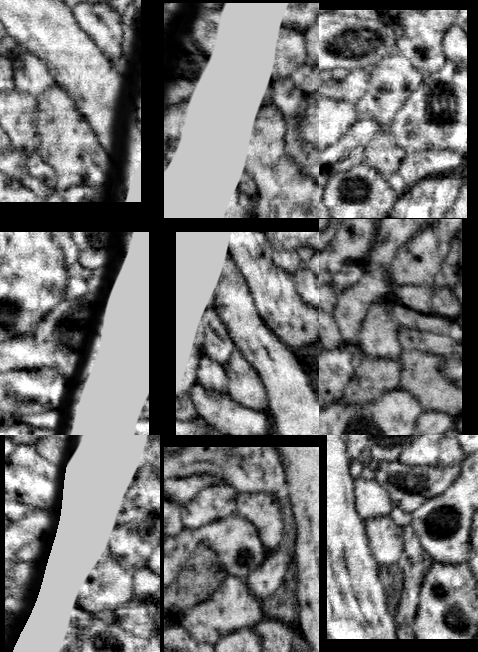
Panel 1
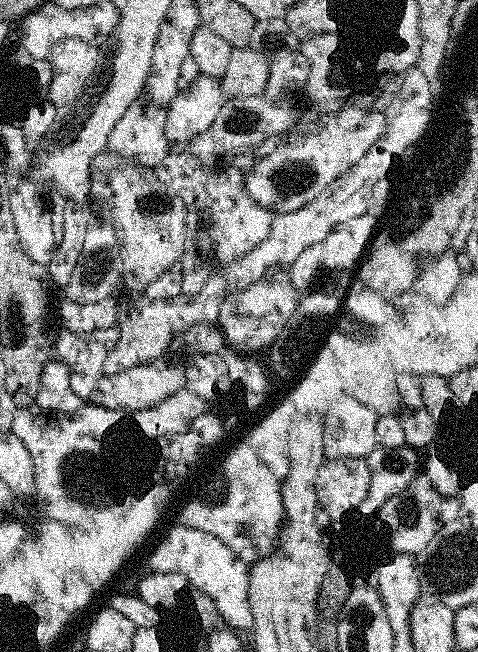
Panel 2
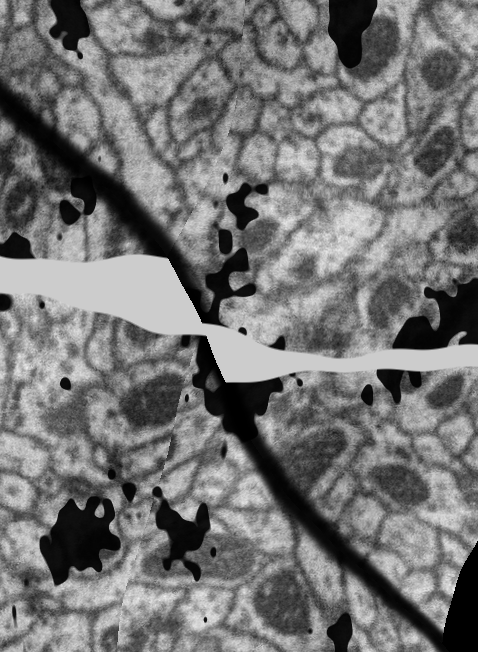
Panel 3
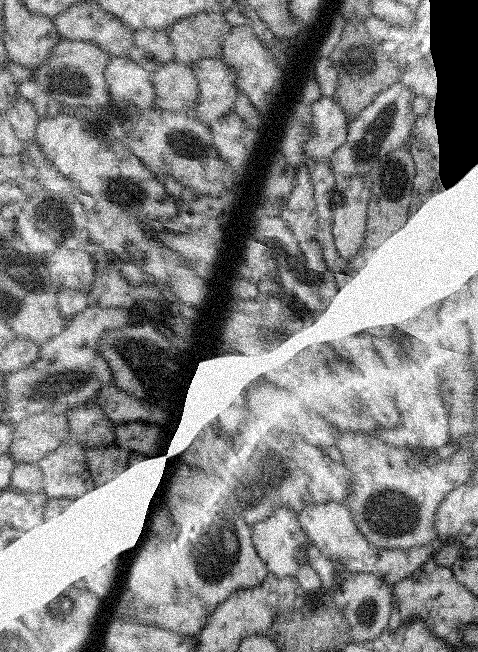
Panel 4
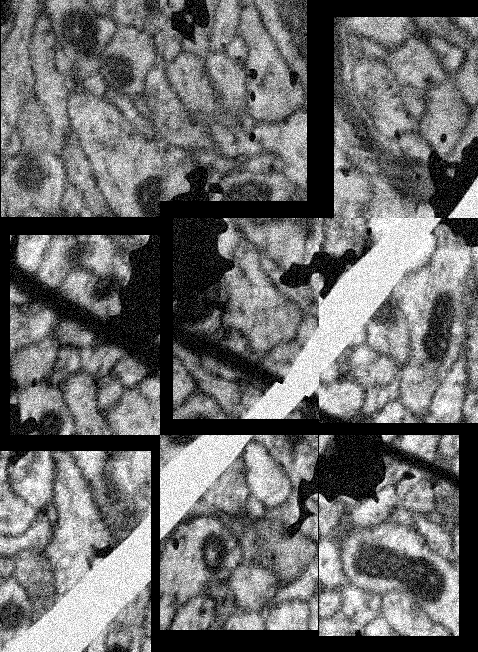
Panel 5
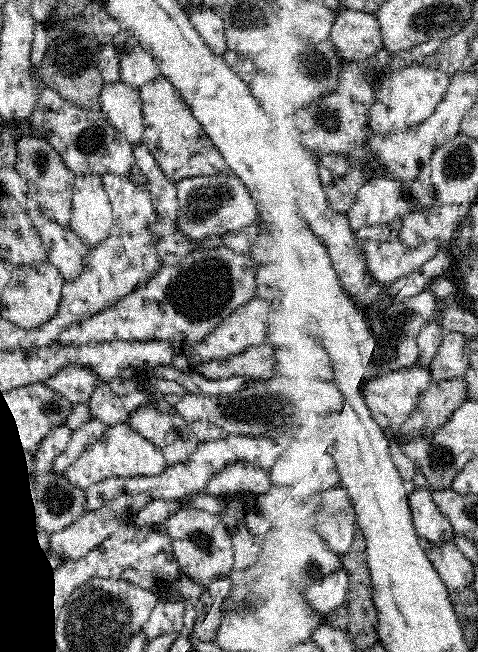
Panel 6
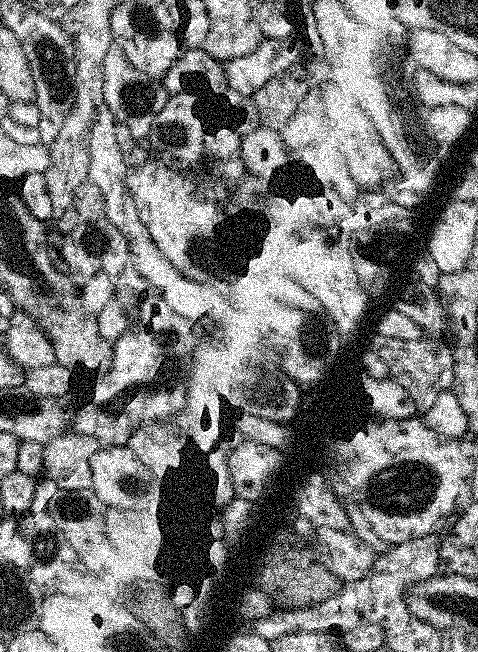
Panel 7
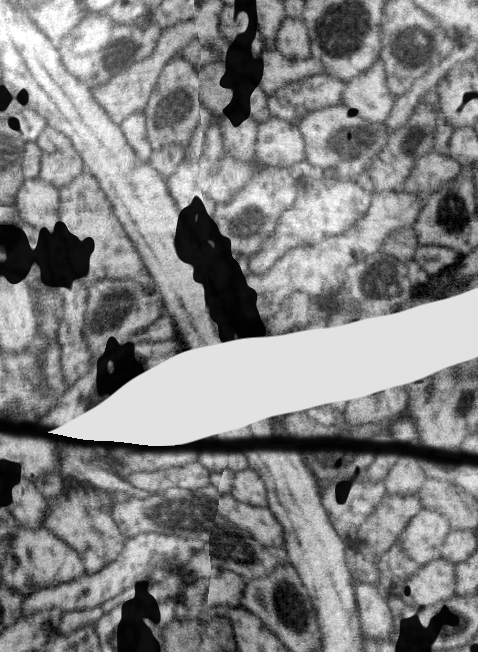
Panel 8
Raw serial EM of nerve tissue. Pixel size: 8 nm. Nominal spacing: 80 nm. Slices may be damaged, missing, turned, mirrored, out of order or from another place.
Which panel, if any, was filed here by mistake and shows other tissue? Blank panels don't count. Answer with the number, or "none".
none

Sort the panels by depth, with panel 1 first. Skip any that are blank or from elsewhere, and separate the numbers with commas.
1, 6, 8, 3, 4, 2, 7, 5

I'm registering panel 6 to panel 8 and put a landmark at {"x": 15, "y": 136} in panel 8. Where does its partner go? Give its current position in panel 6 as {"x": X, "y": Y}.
{"x": 88, "y": 33}

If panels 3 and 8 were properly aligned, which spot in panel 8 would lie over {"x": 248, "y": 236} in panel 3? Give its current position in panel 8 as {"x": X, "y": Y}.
{"x": 238, "y": 221}

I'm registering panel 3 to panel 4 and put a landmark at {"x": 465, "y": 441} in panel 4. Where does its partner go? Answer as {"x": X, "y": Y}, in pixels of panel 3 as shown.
{"x": 31, "y": 469}

